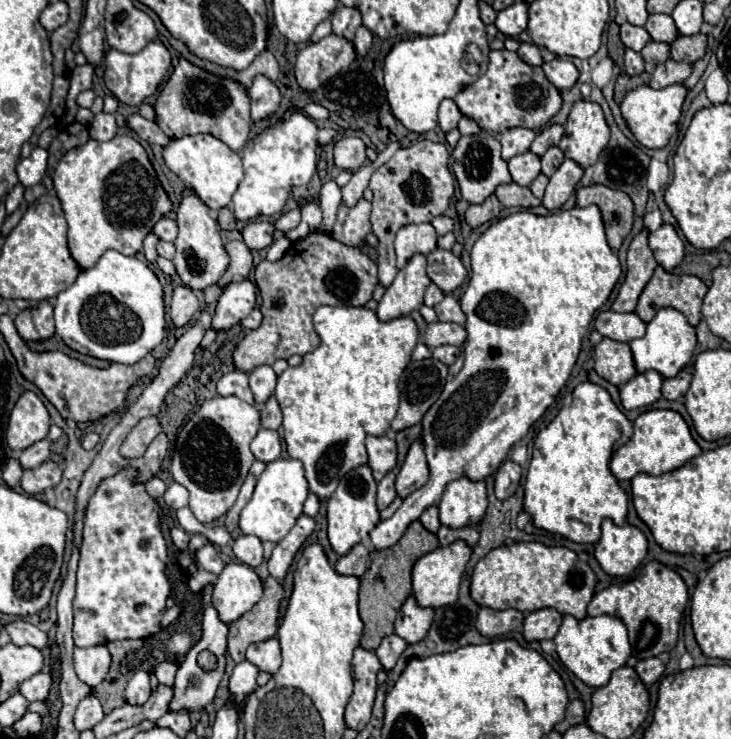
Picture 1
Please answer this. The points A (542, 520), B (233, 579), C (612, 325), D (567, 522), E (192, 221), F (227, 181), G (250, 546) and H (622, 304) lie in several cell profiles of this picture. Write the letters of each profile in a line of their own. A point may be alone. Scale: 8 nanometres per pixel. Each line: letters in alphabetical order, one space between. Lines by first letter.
A D
B
C
E
F
G
H

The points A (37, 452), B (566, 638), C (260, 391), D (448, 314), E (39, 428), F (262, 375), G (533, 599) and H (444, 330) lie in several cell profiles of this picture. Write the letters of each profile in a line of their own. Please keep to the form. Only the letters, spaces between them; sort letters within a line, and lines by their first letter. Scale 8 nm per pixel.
A
B
C F
D
E
G
H

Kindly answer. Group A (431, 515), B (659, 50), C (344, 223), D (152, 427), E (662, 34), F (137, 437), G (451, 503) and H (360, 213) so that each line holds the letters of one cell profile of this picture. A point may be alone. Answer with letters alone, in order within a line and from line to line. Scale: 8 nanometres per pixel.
A
B
C H
D F
E
G

